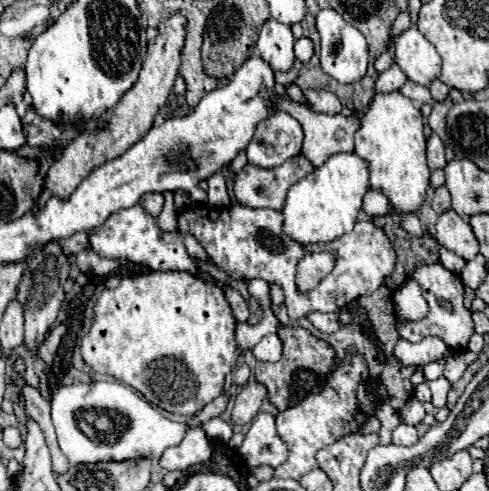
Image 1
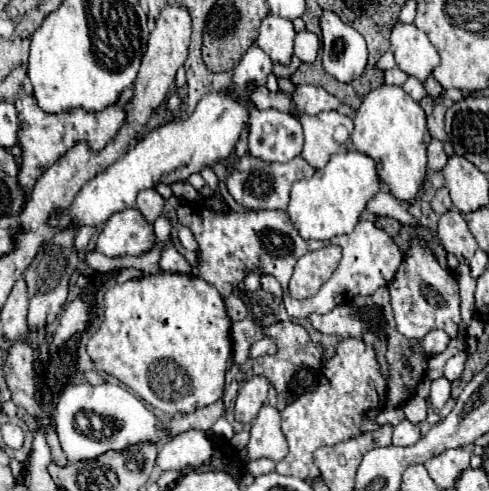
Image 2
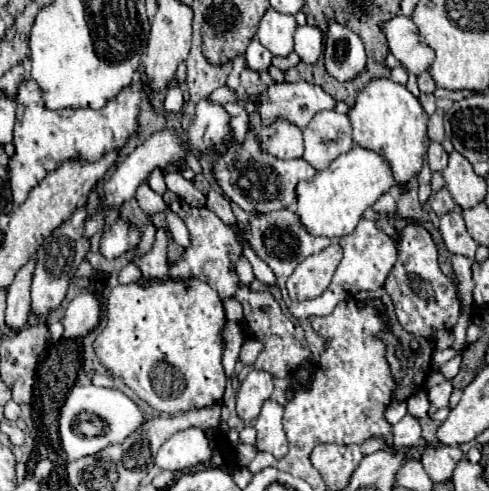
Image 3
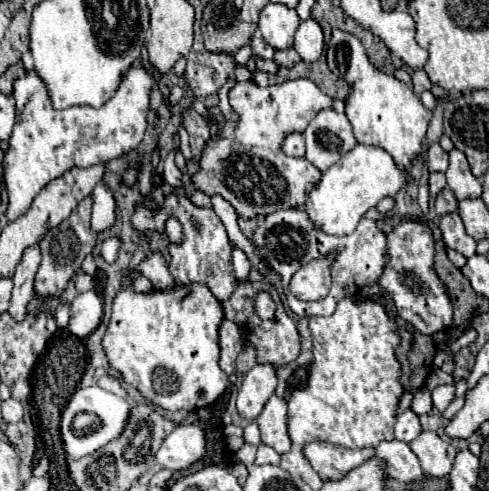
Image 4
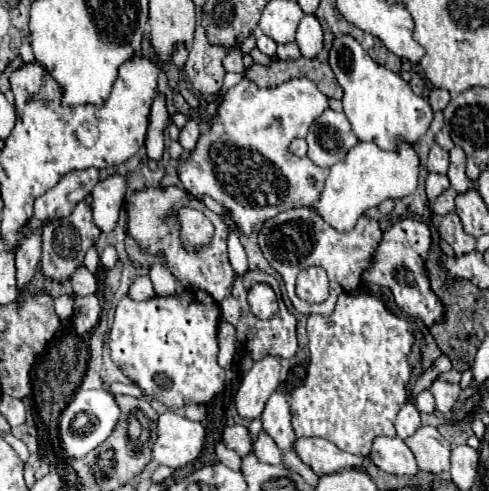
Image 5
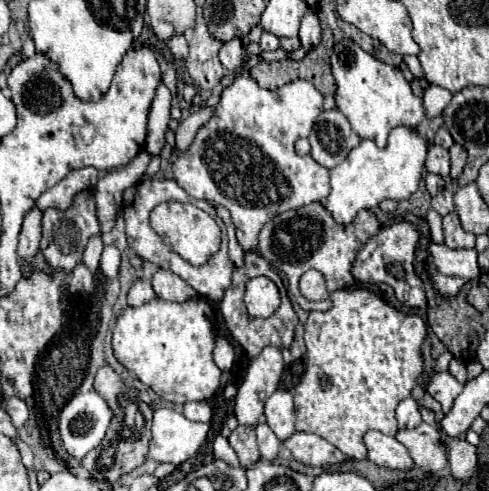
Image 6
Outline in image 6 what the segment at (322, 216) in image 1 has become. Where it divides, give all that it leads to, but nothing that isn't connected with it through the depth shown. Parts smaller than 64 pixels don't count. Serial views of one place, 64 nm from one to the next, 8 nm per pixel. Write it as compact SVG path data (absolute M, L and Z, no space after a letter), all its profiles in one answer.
M396 126L390 130L388 144L380 148L374 140L362 140L348 158L332 170L330 186L332 192L326 198L326 208L338 224L350 224L358 210L376 208L382 200L410 198L420 184L424 162L428 154L428 142L420 128Z

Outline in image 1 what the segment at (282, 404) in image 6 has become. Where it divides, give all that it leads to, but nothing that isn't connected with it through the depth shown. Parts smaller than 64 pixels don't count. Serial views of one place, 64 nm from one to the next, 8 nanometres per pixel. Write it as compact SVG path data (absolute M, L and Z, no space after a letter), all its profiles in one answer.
M260 412L250 424L246 440L238 452L240 456L244 454L242 458L248 466L280 466L288 458L288 448L276 432L276 416L270 412Z

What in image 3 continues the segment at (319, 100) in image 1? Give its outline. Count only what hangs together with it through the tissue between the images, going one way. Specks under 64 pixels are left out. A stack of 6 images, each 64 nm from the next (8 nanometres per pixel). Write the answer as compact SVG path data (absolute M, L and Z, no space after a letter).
M304 80L294 82L294 84L290 84L290 82L272 84L266 88L266 92L262 96L248 96L248 100L256 106L256 112L262 118L262 126L272 126L278 118L284 118L298 128L306 128L316 112L332 110L336 106L336 100L332 96L328 96L320 86L304 82Z

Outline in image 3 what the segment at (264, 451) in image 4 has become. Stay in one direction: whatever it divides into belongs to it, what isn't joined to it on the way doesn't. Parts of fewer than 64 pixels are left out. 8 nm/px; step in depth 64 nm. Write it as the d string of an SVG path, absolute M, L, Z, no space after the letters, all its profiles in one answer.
M258 452L258 454L256 454L256 458L250 462L248 470L254 474L254 472L258 472L260 468L266 468L266 466L276 466L276 464L278 464L278 460L276 460L270 452Z

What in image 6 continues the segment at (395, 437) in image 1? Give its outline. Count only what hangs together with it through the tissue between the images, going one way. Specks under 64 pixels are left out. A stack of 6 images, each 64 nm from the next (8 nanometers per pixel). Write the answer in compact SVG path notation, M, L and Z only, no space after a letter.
M414 398L402 400L396 408L396 418L398 418L398 428L416 428L416 424L422 422L416 400Z

